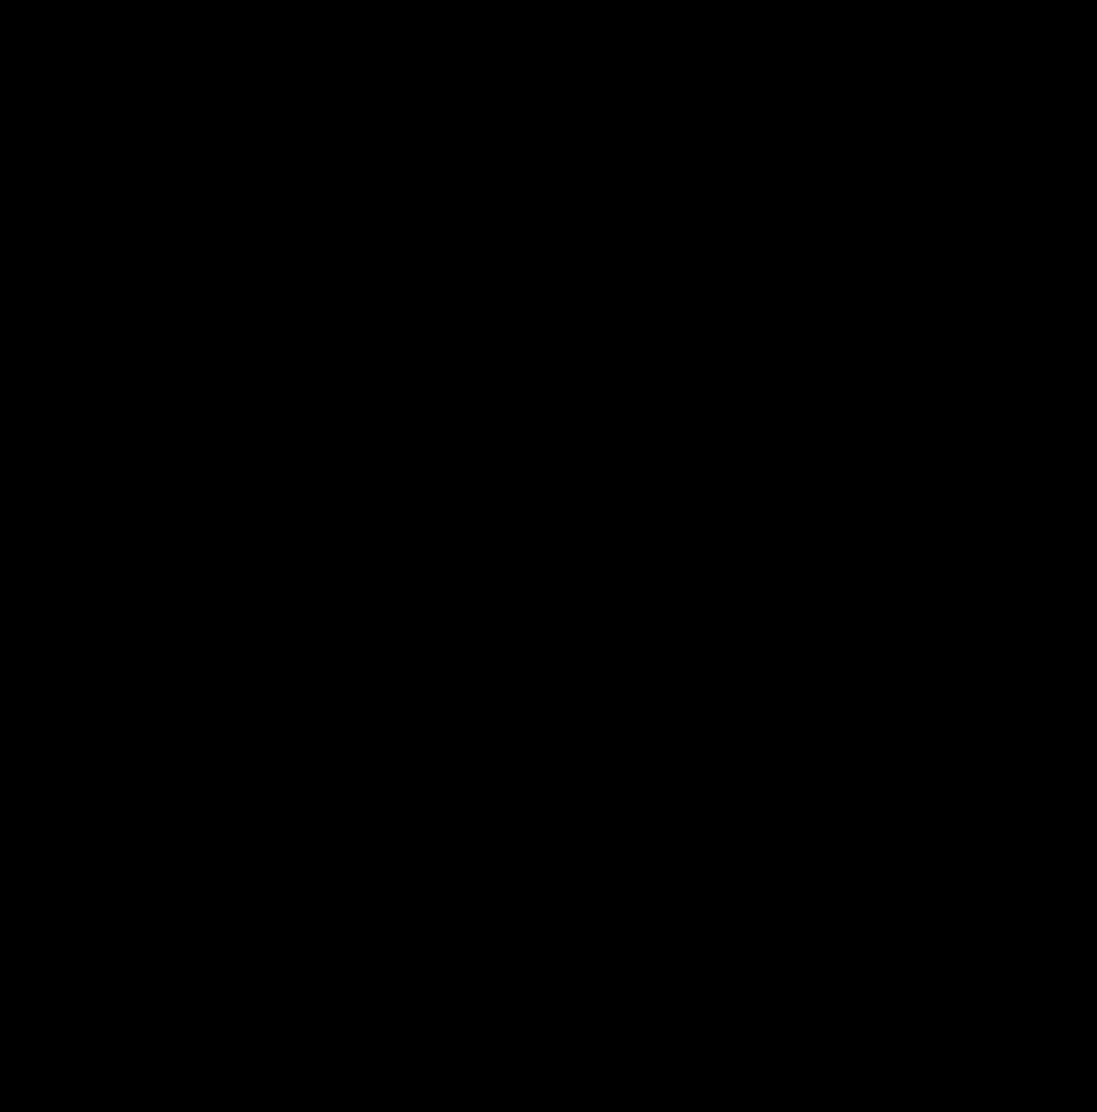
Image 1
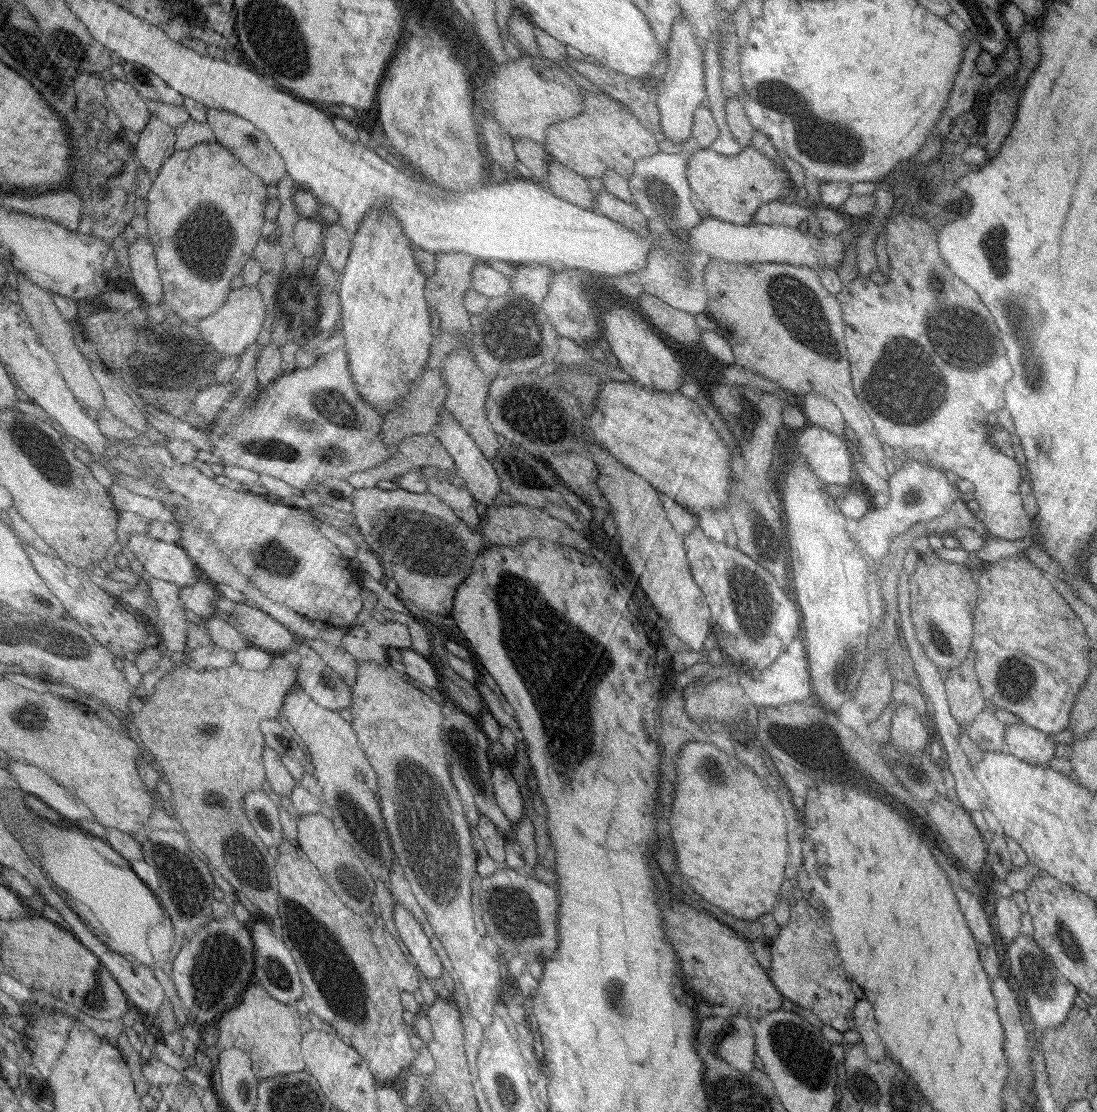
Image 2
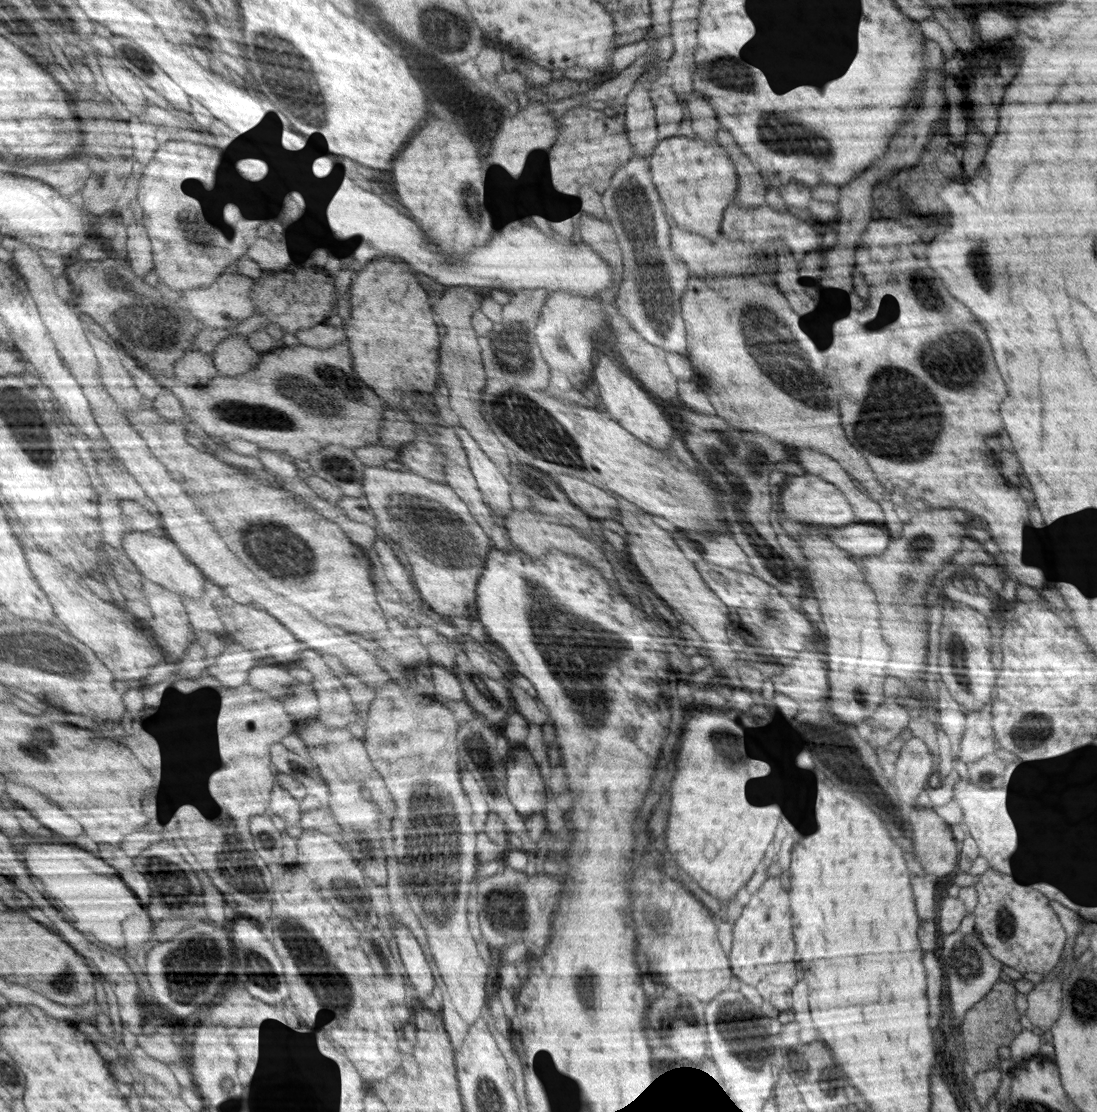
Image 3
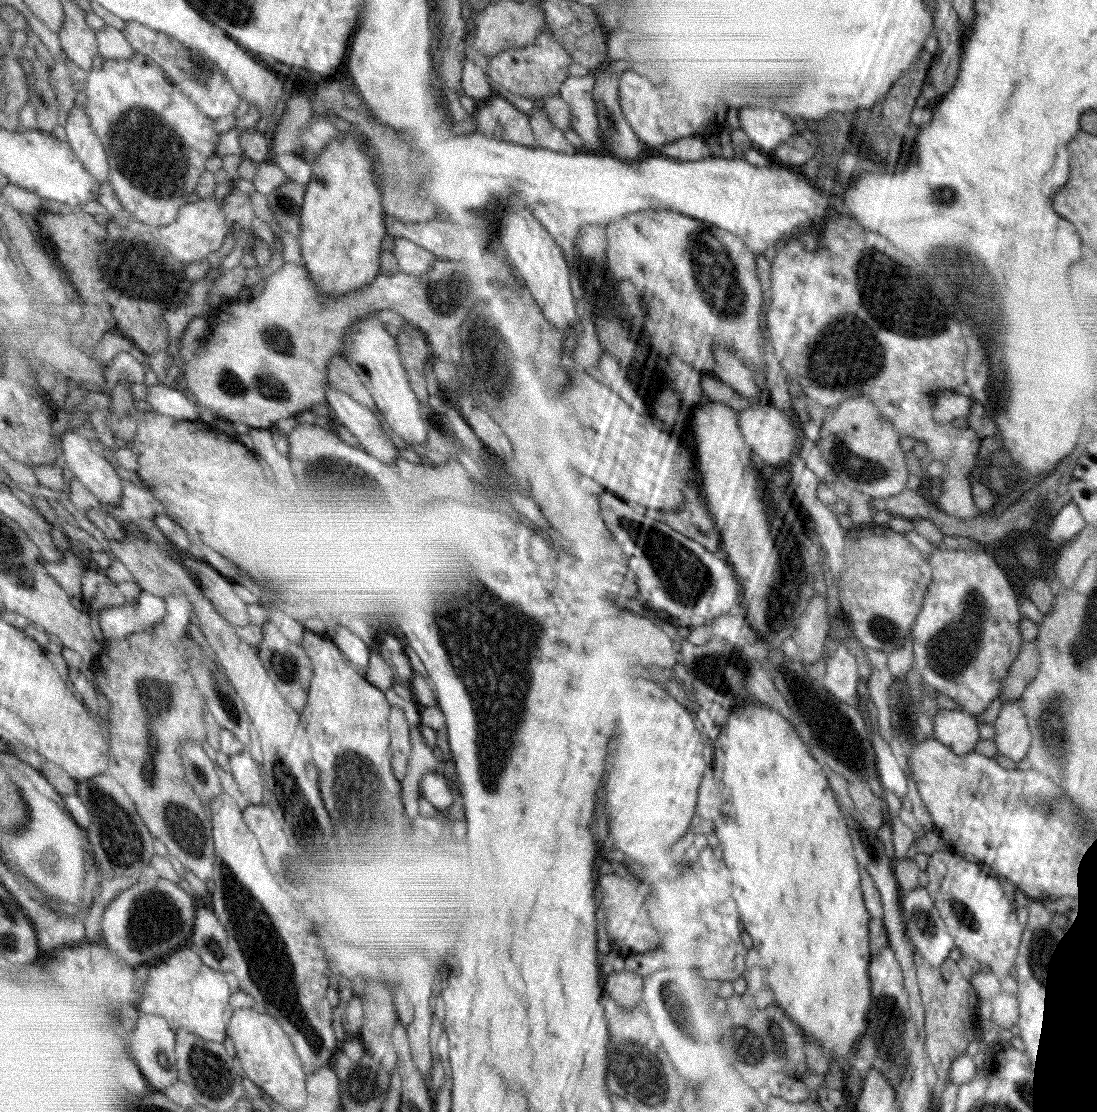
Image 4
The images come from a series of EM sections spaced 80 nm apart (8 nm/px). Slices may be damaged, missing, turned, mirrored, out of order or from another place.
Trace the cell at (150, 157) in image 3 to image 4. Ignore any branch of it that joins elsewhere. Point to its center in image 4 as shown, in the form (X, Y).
(80, 44)

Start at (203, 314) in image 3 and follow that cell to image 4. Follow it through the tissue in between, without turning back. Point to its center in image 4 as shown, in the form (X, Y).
(201, 232)

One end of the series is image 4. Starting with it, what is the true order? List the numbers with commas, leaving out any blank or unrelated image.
4, 2, 3

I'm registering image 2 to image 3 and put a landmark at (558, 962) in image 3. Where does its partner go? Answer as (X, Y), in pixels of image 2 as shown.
(581, 971)

